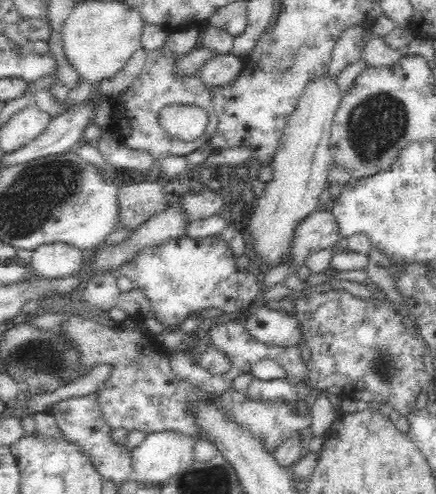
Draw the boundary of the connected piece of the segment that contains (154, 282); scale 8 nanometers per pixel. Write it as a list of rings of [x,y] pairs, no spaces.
[[[218,235],[191,239],[188,236],[171,240],[161,247],[151,248],[138,256],[136,261],[122,265],[120,274],[128,277],[133,287],[142,290],[151,303],[152,313],[164,332],[174,333],[190,316],[204,310],[220,309],[224,313],[238,313],[248,309],[259,294],[256,274],[248,269],[240,271],[236,267],[236,256],[229,245]]]

